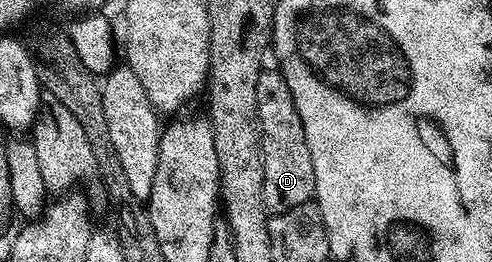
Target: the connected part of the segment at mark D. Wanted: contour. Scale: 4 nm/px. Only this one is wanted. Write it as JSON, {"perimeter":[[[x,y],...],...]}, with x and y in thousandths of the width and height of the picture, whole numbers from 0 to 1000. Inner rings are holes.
{"perimeter":[[[537,263],[528,279],[528,309],[520,324],[520,416],[537,630],[533,775],[549,821],[567,821],[638,760],[634,584],[626,584],[618,477],[610,477],[610,431],[602,431],[602,385],[593,385],[593,340],[585,340],[585,309],[577,309],[571,271]]]}

